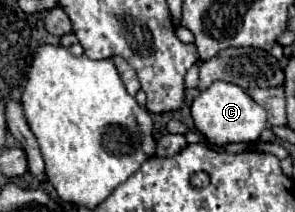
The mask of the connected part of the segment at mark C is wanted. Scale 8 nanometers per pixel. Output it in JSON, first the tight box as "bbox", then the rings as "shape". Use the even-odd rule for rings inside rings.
{"bbox":[190,81,266,147],"shape":[[[226,81],[212,83],[192,101],[190,109],[196,129],[206,137],[210,145],[216,147],[224,147],[230,143],[256,143],[266,127],[266,111],[250,99],[246,89]]]}

